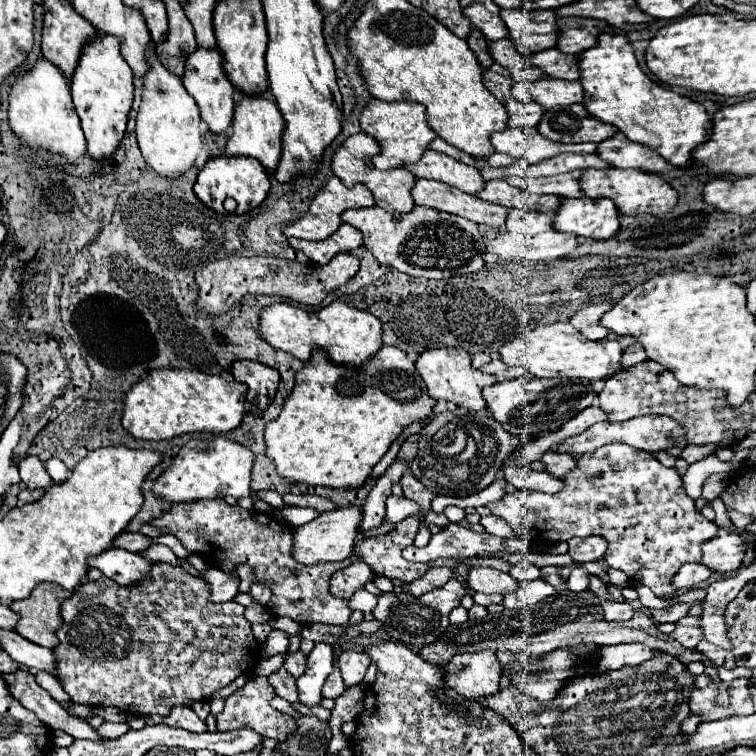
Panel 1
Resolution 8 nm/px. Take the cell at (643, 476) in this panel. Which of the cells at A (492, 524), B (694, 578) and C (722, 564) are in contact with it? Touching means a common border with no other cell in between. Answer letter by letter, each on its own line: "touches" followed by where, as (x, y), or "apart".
A: touches (505, 521)
B: touches (678, 571)
C: touches (705, 542)

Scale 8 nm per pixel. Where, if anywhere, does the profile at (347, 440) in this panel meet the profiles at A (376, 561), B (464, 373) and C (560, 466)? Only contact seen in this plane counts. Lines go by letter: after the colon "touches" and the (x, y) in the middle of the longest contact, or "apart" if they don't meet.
A: apart
B: touches (424, 382)
C: apart

